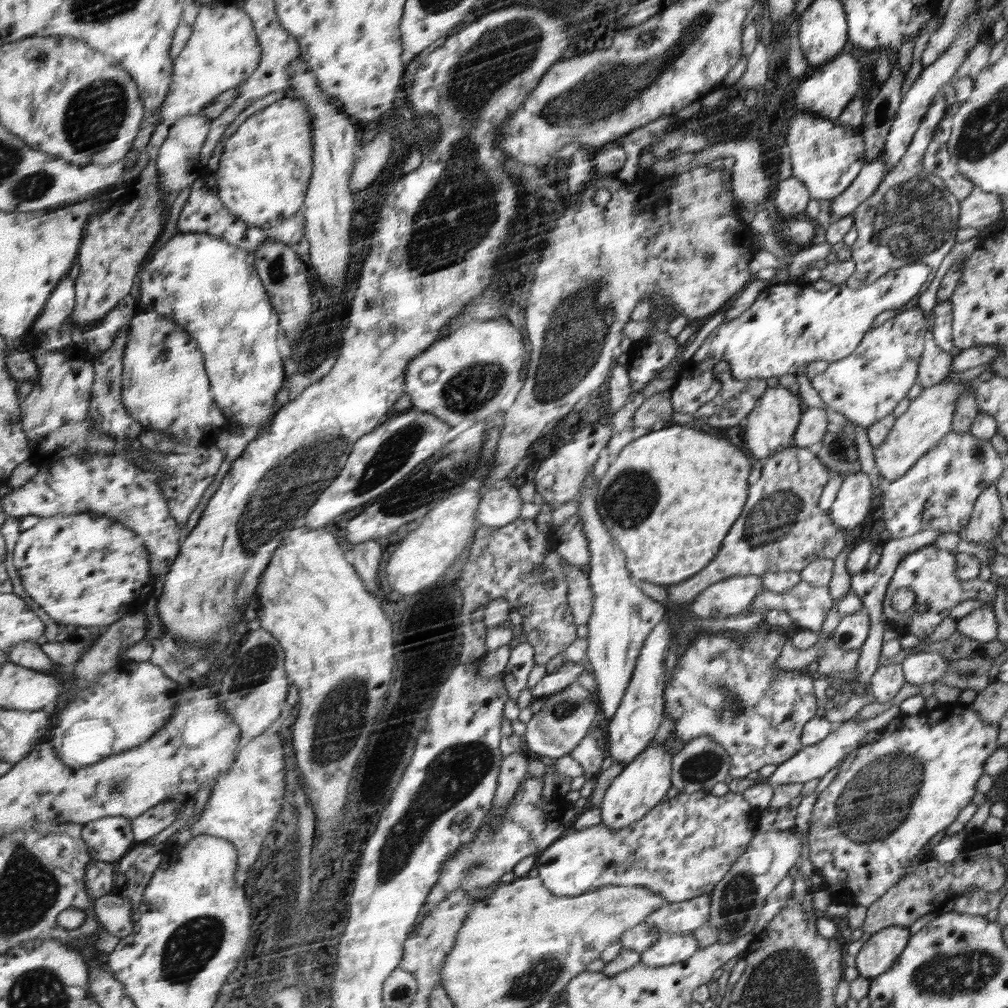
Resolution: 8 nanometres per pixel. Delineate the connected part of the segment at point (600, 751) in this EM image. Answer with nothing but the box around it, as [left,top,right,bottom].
[569,728,604,777]

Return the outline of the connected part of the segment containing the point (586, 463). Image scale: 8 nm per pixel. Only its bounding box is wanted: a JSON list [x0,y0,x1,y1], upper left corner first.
[535,420,614,508]

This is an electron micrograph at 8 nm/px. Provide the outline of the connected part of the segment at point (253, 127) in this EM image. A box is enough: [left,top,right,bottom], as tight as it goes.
[215,97,314,229]

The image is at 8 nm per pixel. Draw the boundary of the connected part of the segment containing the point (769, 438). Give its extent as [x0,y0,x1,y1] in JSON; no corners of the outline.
[745,387,802,460]

